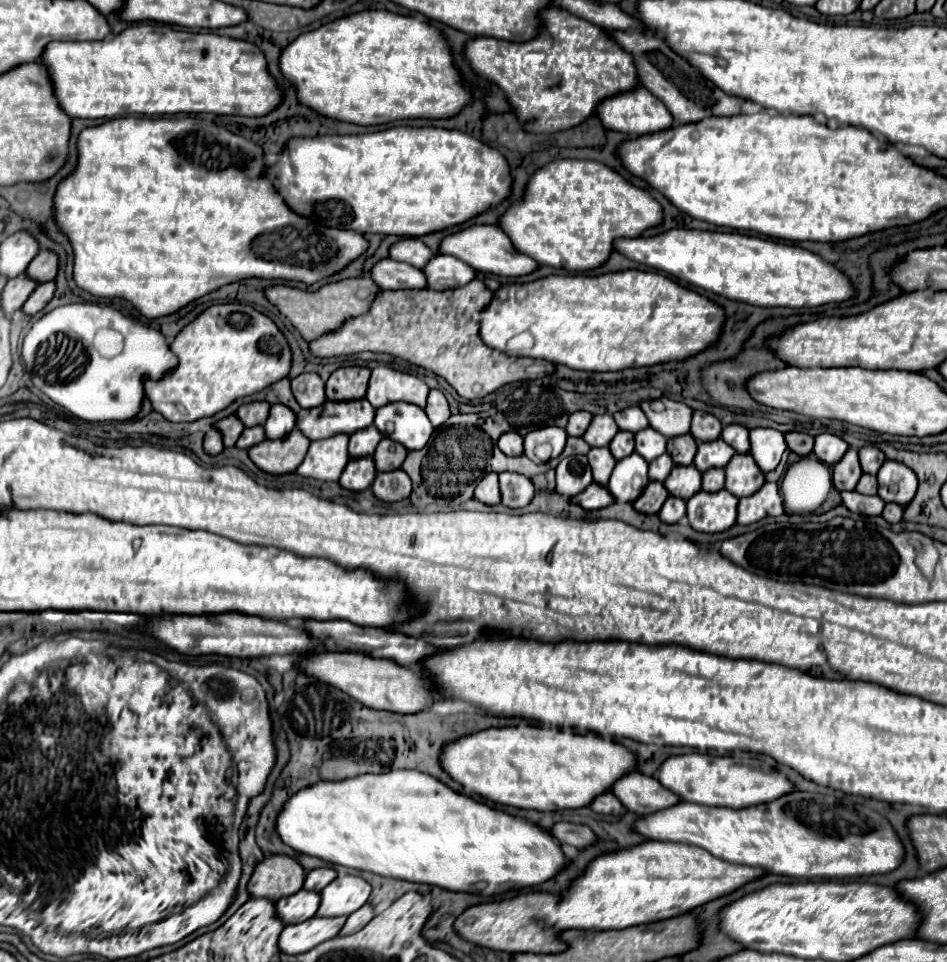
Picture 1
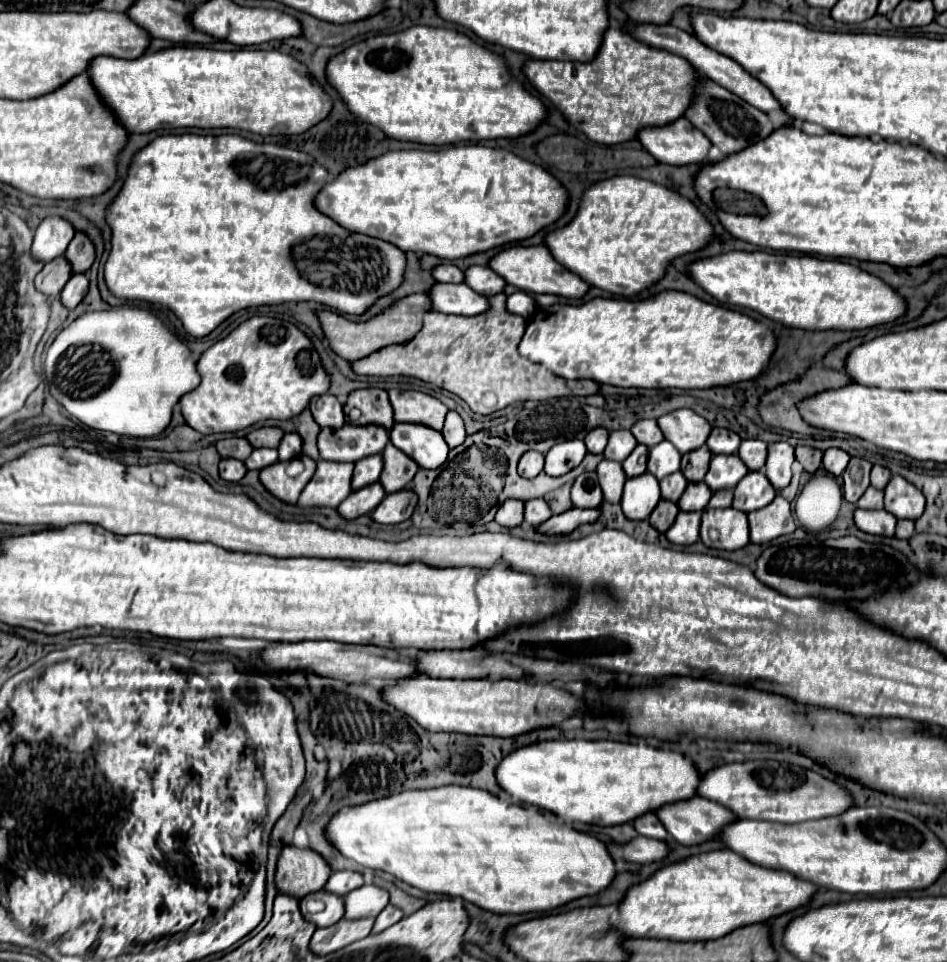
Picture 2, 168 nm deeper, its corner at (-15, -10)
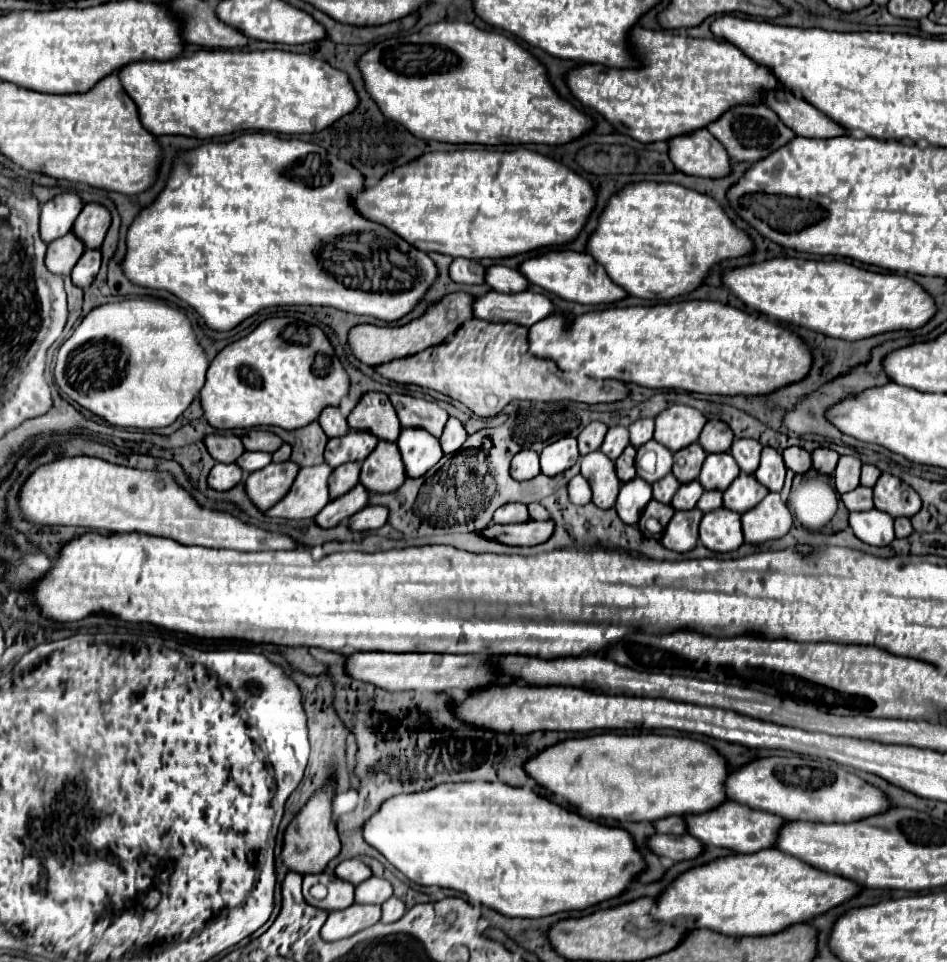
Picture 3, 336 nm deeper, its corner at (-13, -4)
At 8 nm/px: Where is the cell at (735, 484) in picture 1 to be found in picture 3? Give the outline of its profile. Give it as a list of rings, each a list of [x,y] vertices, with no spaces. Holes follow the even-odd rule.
[[[739,473],[737,481],[733,481],[733,485],[729,485],[729,489],[723,493],[723,507],[729,507],[737,513],[745,513],[753,509],[759,501],[763,501],[767,493],[769,489],[761,485],[755,475]]]

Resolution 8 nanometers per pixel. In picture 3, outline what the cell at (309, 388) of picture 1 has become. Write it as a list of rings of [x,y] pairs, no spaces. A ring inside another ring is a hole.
[[[325,407],[319,415],[319,425],[327,433],[327,437],[341,437],[349,431],[347,419],[341,415],[339,407]]]

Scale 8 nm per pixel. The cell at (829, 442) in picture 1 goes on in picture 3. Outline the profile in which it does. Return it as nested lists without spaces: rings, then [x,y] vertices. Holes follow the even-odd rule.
[[[827,447],[815,449],[811,453],[811,457],[813,457],[813,467],[823,475],[831,475],[835,471],[837,461],[839,461],[839,453],[833,449],[827,449]]]

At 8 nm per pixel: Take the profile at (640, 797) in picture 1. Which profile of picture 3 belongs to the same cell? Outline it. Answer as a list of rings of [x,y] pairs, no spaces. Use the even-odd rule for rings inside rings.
[[[725,801],[715,809],[709,809],[705,813],[695,813],[695,815],[683,815],[687,833],[695,839],[699,839],[705,847],[715,845],[715,847],[727,847],[735,853],[753,853],[761,849],[769,849],[769,837],[773,837],[773,829],[781,825],[781,817],[757,809],[749,809],[747,805],[737,805],[733,801]]]

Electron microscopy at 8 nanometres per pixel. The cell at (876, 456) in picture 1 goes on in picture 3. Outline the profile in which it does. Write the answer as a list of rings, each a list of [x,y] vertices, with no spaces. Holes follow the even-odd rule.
[[[863,465],[863,471],[861,471],[861,485],[865,487],[873,487],[879,479],[881,471],[875,467],[875,465]]]

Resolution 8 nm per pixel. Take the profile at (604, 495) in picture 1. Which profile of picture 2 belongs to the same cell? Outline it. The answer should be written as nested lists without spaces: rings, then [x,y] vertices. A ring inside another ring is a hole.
[[[573,507],[561,515],[553,515],[541,527],[537,527],[537,531],[545,535],[567,535],[583,523],[593,523],[597,517],[599,517],[599,509],[575,509]]]

